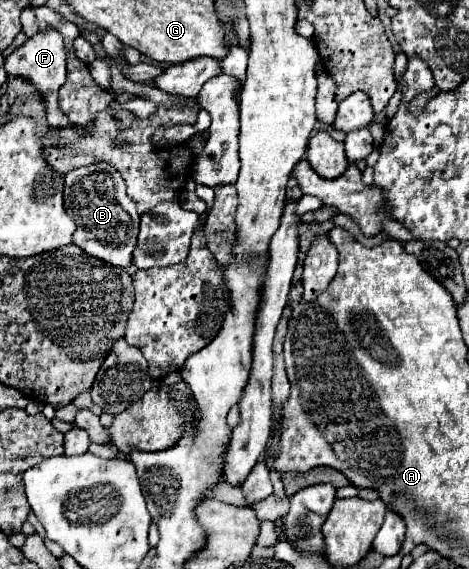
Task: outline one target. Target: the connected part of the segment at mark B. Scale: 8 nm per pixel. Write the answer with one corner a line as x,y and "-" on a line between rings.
107,163
75,169
65,175
63,199
69,217
77,223
73,243
91,257
97,257
113,267
127,269
133,261
133,251
137,245
139,215
133,201
125,193
123,177

